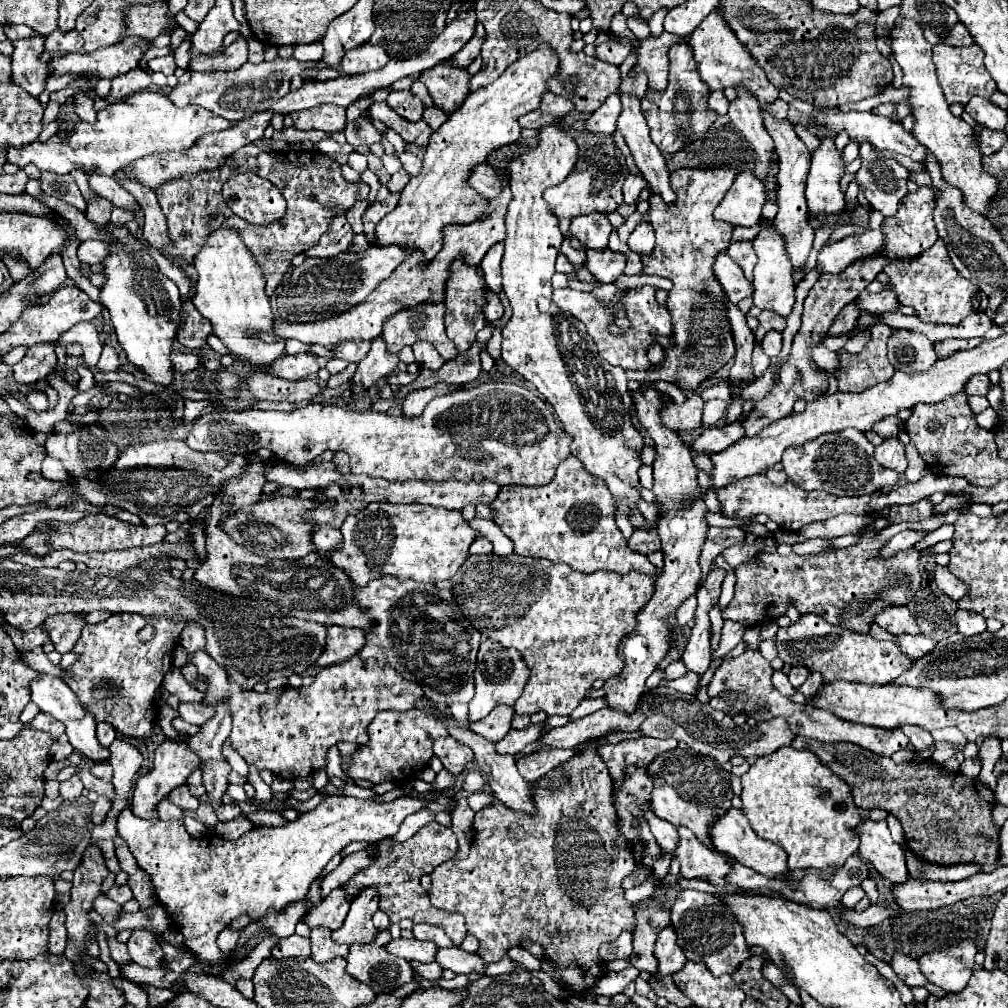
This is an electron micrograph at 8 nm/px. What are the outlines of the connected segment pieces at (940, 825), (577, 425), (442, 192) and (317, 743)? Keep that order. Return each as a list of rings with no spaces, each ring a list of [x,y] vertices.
[[[801,738],[793,740],[793,748],[815,752],[825,766],[829,766],[839,778],[843,778],[853,790],[853,800],[861,810],[881,808],[887,814],[893,814],[905,832],[905,842],[913,850],[913,854],[921,860],[933,864],[995,864],[999,856],[999,830],[1001,826],[993,824],[991,810],[997,804],[993,790],[981,784],[977,778],[965,778],[961,772],[947,772],[941,764],[933,760],[923,762],[903,762],[895,764],[889,756],[879,756],[859,748],[855,744],[823,744],[819,740]]]
[[[557,124],[551,128],[541,128],[537,148],[529,150],[529,154],[525,154],[525,156],[513,160],[509,166],[513,200],[507,206],[507,218],[505,218],[507,236],[503,240],[505,254],[503,254],[501,270],[503,270],[503,290],[509,298],[513,314],[503,328],[503,354],[501,354],[501,358],[515,372],[519,372],[527,382],[531,382],[539,390],[539,394],[553,406],[559,420],[563,422],[563,428],[569,432],[569,436],[573,436],[571,454],[577,456],[591,474],[599,476],[609,486],[615,500],[619,500],[621,496],[629,498],[631,524],[635,528],[651,528],[643,522],[643,516],[639,516],[639,512],[635,510],[635,500],[639,498],[639,490],[635,488],[639,484],[637,470],[641,468],[639,456],[635,456],[635,452],[639,452],[639,448],[643,446],[643,438],[631,422],[633,402],[629,396],[629,388],[627,388],[629,380],[625,376],[625,370],[603,362],[599,352],[597,352],[597,346],[591,340],[591,336],[587,334],[585,326],[575,318],[565,318],[561,314],[561,310],[551,300],[551,292],[553,292],[551,276],[555,274],[555,258],[559,254],[563,234],[559,232],[557,216],[551,212],[551,208],[543,200],[543,192],[559,182],[563,182],[567,178],[567,174],[573,170],[575,162],[577,162],[577,144],[567,136],[567,132],[563,130],[563,124]]]
[[[539,44],[531,54],[511,64],[495,82],[477,88],[463,104],[463,110],[449,116],[447,122],[431,134],[423,166],[401,192],[401,200],[375,228],[375,246],[397,244],[407,252],[421,250],[423,262],[431,262],[443,246],[443,228],[449,224],[471,224],[485,210],[489,200],[471,188],[469,176],[475,166],[485,164],[489,154],[501,146],[515,144],[521,138],[519,118],[539,108],[549,78],[557,78],[559,58],[551,44]]]
[[[199,650],[193,656],[193,664],[197,666],[197,672],[209,680],[207,698],[205,704],[215,706],[219,700],[229,702],[233,712],[233,730],[229,740],[233,742],[233,748],[245,758],[247,764],[255,764],[259,770],[271,770],[277,778],[285,780],[297,780],[307,778],[313,772],[317,772],[325,764],[325,756],[329,746],[333,746],[339,740],[355,742],[357,746],[363,746],[367,742],[367,726],[375,718],[377,712],[383,710],[395,710],[395,712],[407,712],[415,706],[417,700],[423,698],[423,690],[419,684],[405,680],[395,672],[389,664],[379,666],[375,658],[361,660],[359,656],[353,656],[341,664],[323,668],[315,682],[311,686],[301,688],[275,688],[267,690],[265,694],[257,692],[243,692],[237,684],[229,684],[229,676],[223,666],[219,666],[211,656],[207,656],[205,650]]]

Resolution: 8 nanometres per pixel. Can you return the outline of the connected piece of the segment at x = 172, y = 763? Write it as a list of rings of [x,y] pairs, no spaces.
[[[181,734],[179,738],[179,744],[175,744],[173,740],[165,740],[163,744],[159,744],[159,748],[155,750],[155,758],[153,758],[153,770],[147,772],[147,776],[141,776],[135,784],[135,790],[133,790],[133,800],[131,800],[131,812],[139,818],[145,818],[145,820],[151,820],[151,822],[157,822],[159,816],[157,816],[157,804],[169,796],[171,790],[175,790],[177,786],[183,786],[187,776],[197,768],[199,764],[199,758],[187,748],[187,740],[189,736]]]

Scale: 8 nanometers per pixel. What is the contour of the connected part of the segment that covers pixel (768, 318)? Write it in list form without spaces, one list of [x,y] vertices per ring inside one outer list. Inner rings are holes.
[[[761,312],[761,314],[759,314],[759,328],[753,332],[753,334],[755,334],[755,344],[759,344],[761,338],[765,336],[765,332],[771,330],[773,326],[783,332],[785,320],[779,320],[779,316],[775,316],[773,312]]]

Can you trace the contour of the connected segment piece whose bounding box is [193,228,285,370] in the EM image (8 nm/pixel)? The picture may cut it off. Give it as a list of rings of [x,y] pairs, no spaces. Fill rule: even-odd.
[[[219,228],[211,232],[203,248],[195,254],[193,266],[199,272],[197,294],[193,298],[193,304],[203,316],[211,320],[215,336],[221,338],[221,342],[231,352],[245,358],[245,362],[251,364],[255,370],[263,370],[263,366],[285,354],[285,340],[277,338],[277,342],[267,344],[259,338],[261,332],[273,334],[273,314],[269,298],[265,294],[263,270],[259,268],[253,252],[245,246],[237,230]]]

